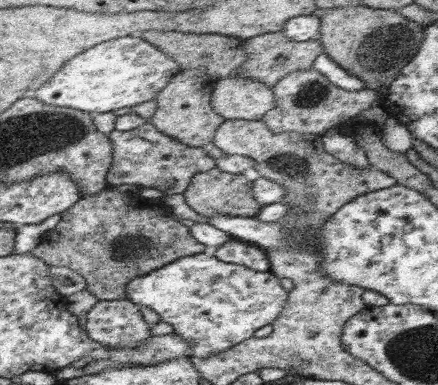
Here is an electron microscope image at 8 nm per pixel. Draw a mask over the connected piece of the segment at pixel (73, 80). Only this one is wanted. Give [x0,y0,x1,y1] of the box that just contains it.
[32,35,179,115]

